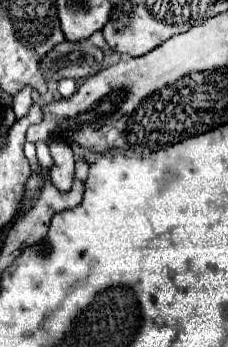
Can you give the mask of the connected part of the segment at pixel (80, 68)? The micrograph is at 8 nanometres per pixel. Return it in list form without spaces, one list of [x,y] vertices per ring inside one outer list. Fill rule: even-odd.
[[[61,42],[45,58],[41,58],[41,74],[47,82],[59,82],[63,78],[87,78],[101,70],[103,50],[89,42]]]

